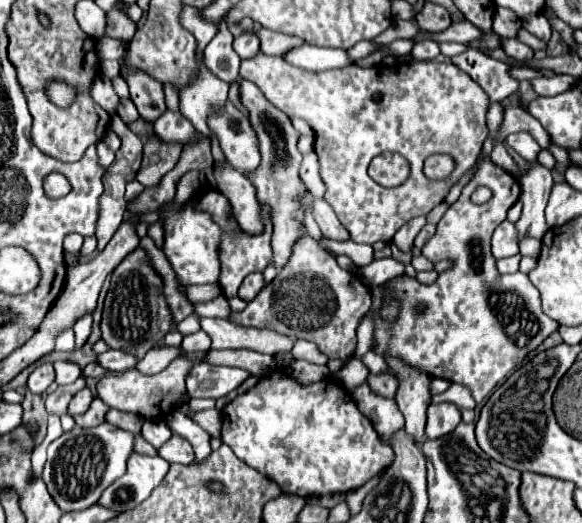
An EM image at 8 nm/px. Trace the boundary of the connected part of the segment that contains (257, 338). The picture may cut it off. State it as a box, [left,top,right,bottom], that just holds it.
[207,318,293,354]

